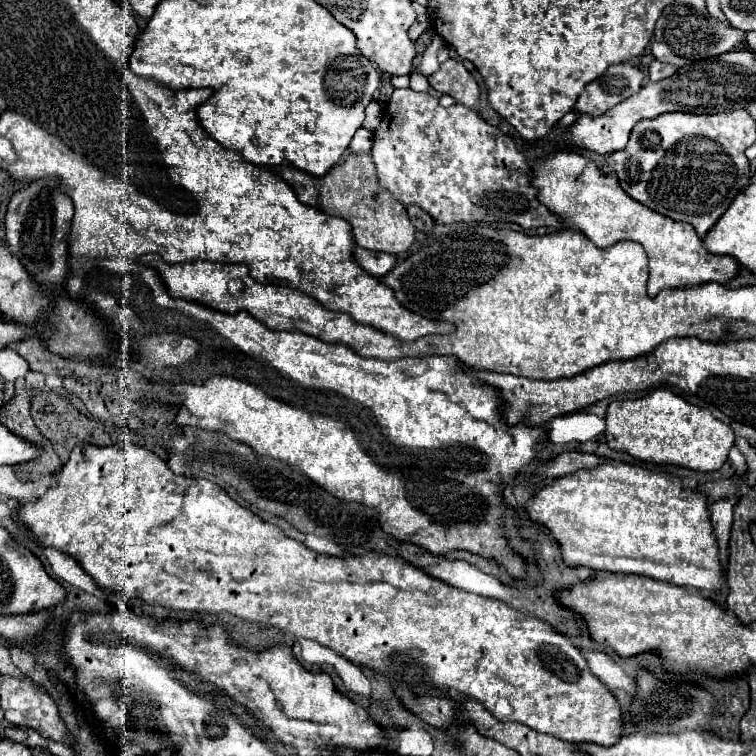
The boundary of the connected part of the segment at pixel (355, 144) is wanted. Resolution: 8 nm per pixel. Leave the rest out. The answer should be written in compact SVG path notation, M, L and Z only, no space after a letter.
M359 128L357 134L351 140L351 152L363 152L363 150L371 150L371 132L365 128Z

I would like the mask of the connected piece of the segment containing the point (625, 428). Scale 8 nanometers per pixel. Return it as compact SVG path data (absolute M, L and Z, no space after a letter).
M657 388L635 400L613 400L607 408L605 438L609 448L655 464L677 464L699 472L715 472L733 446L733 430L709 410L689 404L669 388Z

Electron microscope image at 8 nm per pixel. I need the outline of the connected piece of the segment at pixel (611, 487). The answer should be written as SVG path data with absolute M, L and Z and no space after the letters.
M603 462L593 470L555 478L551 484L537 490L523 508L531 522L549 530L559 544L561 560L567 566L585 566L597 572L607 570L615 574L645 574L669 584L691 586L707 592L721 592L725 588L725 574L719 560L707 494L699 488L683 486L681 478L671 476L669 472L649 470L637 464Z

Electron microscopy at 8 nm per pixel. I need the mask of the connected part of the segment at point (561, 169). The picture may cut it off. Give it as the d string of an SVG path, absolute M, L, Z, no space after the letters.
M557 152L537 160L531 182L539 188L537 198L549 210L553 210L553 214L557 214L565 226L585 232L593 244L613 246L615 242L623 240L639 242L649 256L651 274L647 290L651 298L655 298L663 288L687 288L709 282L727 284L739 272L737 260L733 260L733 256L709 252L691 224L675 222L645 208L643 204L637 204L631 196L625 196L617 184L617 176L605 176L591 160L585 160L577 152Z

